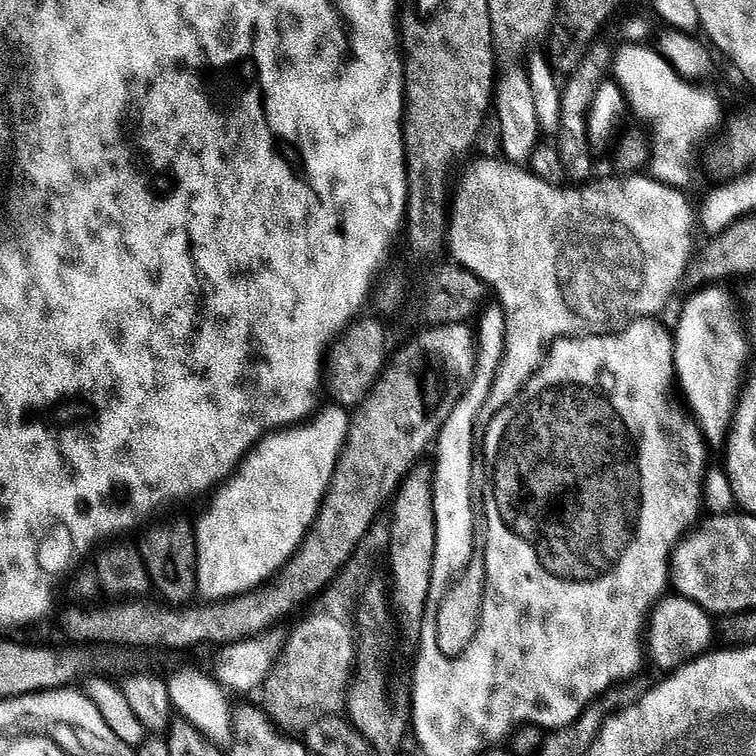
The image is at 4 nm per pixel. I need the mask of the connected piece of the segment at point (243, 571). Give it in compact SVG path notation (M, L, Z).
M317 415L308 421L301 422L297 425L291 425L284 429L277 429L267 433L259 442L250 449L249 454L244 457L236 470L222 484L217 487L213 493L214 497L199 522L195 523L195 534L197 544L197 593L205 601L224 601L229 598L240 596L248 593L257 587L266 584L273 576L290 561L291 557L297 552L304 541L306 534L312 528L317 514L320 512L321 502L324 500L325 492L333 480L334 470L337 468L338 458L344 449L345 440L349 434L349 422L351 417L345 416L320 416Z

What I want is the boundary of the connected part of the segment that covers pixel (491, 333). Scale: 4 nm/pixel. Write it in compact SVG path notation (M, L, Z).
M489 303L482 311L476 324L477 354L476 368L468 388L455 404L449 418L434 441L433 506L437 528L437 549L434 550L436 572L452 572L456 568L456 532L468 532L474 528L474 511L471 506L471 475L478 469L478 425L477 416L486 404L497 376L498 366L505 352L506 320L499 303Z

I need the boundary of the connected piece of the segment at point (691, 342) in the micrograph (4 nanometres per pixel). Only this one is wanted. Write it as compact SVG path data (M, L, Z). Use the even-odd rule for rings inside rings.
M707 286L691 293L684 304L684 313L680 316L676 328L674 324L674 362L676 363L676 378L682 400L690 409L700 433L704 435L709 445L723 445L732 431L732 420L736 416L736 406L740 403L740 394L749 375L748 359L752 356L750 333L746 327L746 316L741 305L732 301L732 296L724 286Z

